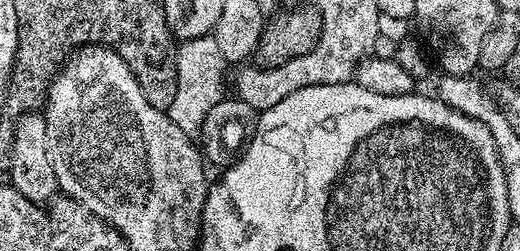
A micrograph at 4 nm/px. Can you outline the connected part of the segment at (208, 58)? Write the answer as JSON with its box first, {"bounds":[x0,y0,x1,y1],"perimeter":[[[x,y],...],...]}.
{"bounds":[166,34,226,138],"perimeter":[[[209,34],[183,41],[176,50],[176,65],[178,66],[178,90],[166,114],[172,119],[174,126],[178,126],[178,130],[196,138],[203,133],[204,123],[210,110],[214,110],[214,106],[218,106],[218,102],[225,99],[226,61],[222,58],[222,50],[218,50],[215,35]]]}

